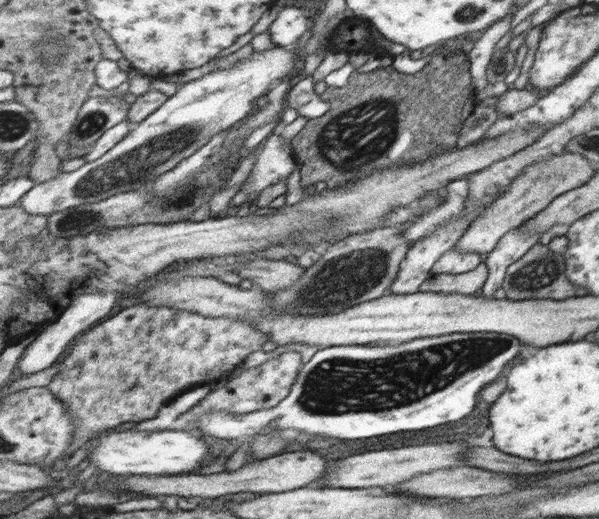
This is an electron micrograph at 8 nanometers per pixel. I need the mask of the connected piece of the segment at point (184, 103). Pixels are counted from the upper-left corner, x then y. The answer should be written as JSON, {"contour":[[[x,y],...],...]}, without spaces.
{"contour":[[[275,47],[271,50],[266,50],[265,52],[254,52],[253,56],[250,56],[247,60],[238,62],[234,67],[227,68],[227,70],[216,70],[211,71],[209,74],[202,76],[198,79],[190,80],[182,86],[179,86],[176,93],[169,97],[167,102],[163,104],[157,111],[152,112],[151,116],[148,116],[143,122],[140,122],[137,126],[133,126],[133,130],[121,141],[114,149],[110,152],[98,158],[97,160],[86,162],[83,166],[75,171],[63,172],[57,178],[50,180],[49,182],[44,182],[43,184],[36,184],[19,202],[19,206],[23,207],[29,214],[34,215],[52,215],[54,212],[61,212],[62,210],[67,210],[68,208],[75,208],[80,204],[89,204],[92,202],[99,202],[100,200],[105,200],[110,196],[115,196],[116,194],[124,193],[126,190],[129,192],[135,192],[141,188],[147,186],[148,182],[160,177],[162,174],[173,170],[180,162],[183,162],[186,158],[193,156],[198,150],[201,150],[205,145],[212,141],[212,138],[217,136],[220,132],[229,131],[231,128],[240,124],[247,118],[251,117],[255,112],[257,112],[256,100],[259,96],[271,96],[273,86],[275,86],[275,80],[283,80],[285,74],[289,72],[293,65],[295,64],[295,58],[297,56],[290,51],[284,50],[283,47]]]}

